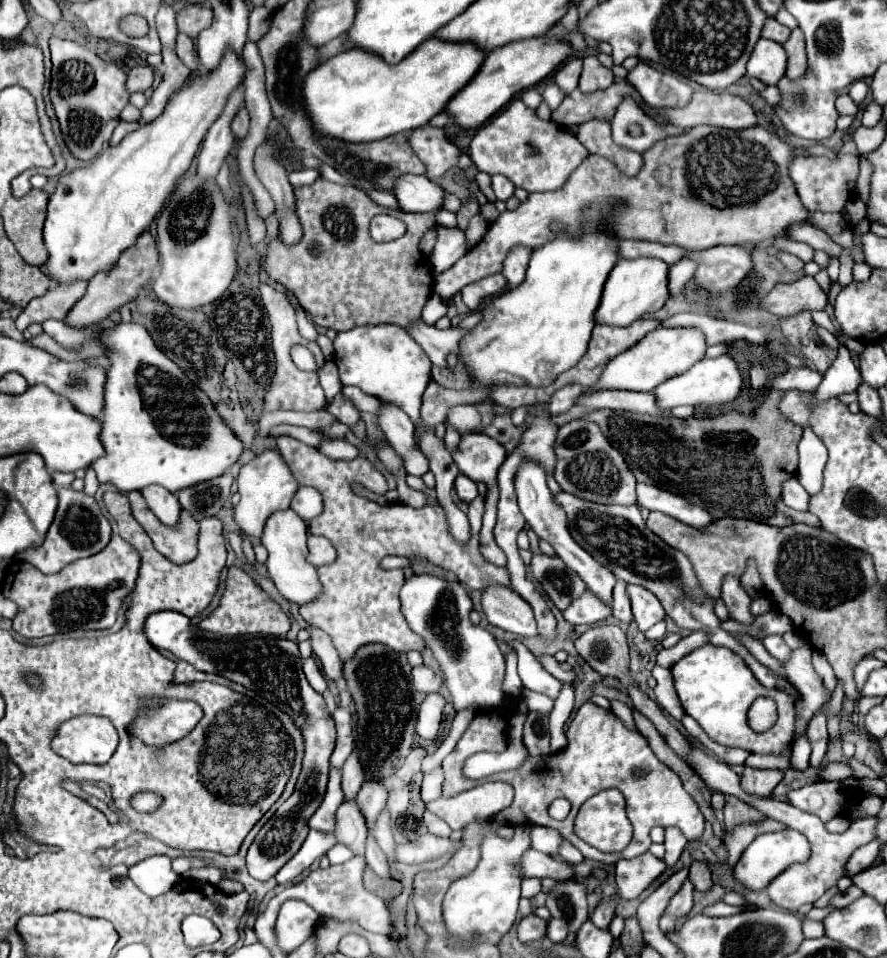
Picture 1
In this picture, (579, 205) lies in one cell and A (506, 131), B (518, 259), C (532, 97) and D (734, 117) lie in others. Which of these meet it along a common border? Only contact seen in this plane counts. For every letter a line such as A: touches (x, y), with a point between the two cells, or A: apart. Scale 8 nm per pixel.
A: touches (565, 180)
B: touches (510, 249)
C: apart
D: touches (724, 127)

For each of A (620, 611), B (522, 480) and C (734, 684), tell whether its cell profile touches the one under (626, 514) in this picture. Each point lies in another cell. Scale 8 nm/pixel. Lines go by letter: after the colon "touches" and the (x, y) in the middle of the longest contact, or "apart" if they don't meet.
A: touches (623, 580)
B: touches (579, 543)
C: touches (745, 664)

